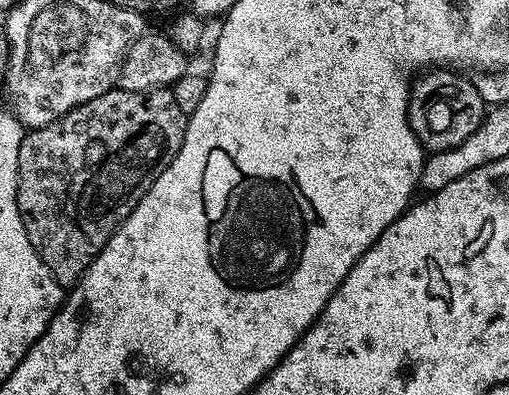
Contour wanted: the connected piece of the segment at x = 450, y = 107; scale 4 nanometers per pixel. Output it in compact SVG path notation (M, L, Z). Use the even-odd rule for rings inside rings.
M431 68L414 79L407 115L411 130L424 151L457 148L457 144L461 144L461 140L469 140L483 122L485 103L470 77L462 78L459 74L462 73L451 68Z

